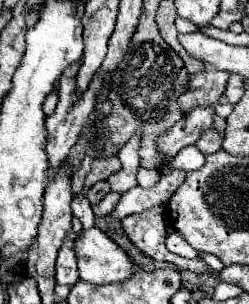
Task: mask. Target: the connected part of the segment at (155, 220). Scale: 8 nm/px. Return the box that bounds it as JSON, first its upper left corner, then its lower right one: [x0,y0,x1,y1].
[121,208,211,274]

